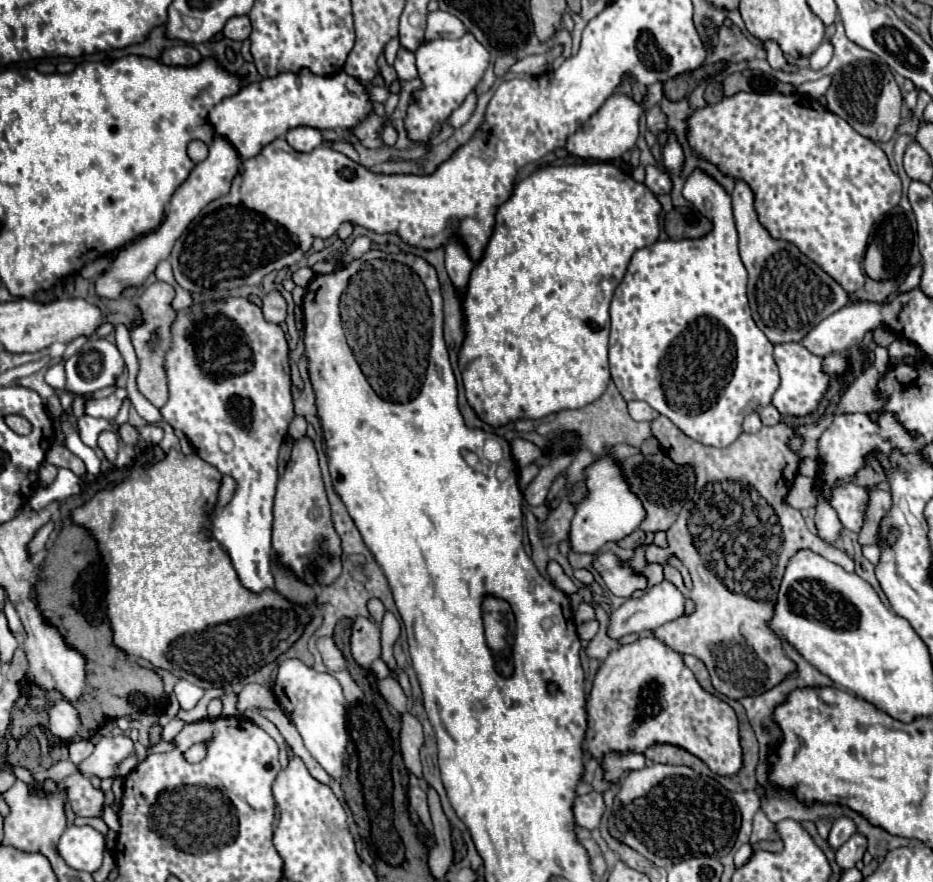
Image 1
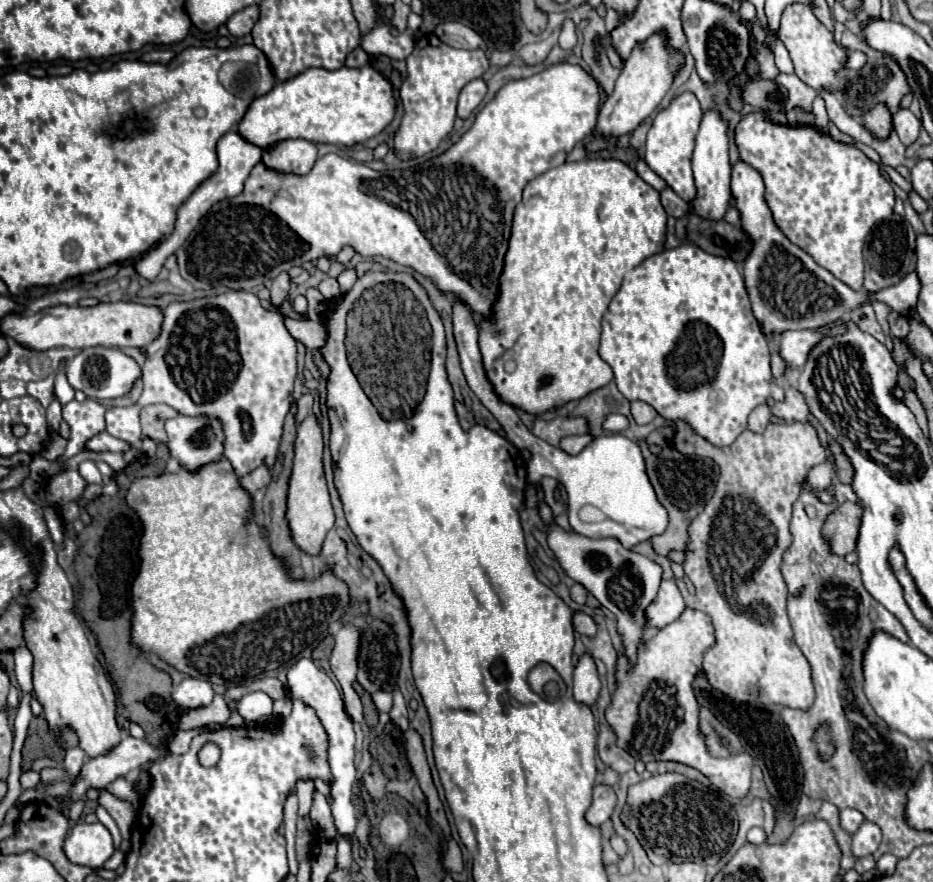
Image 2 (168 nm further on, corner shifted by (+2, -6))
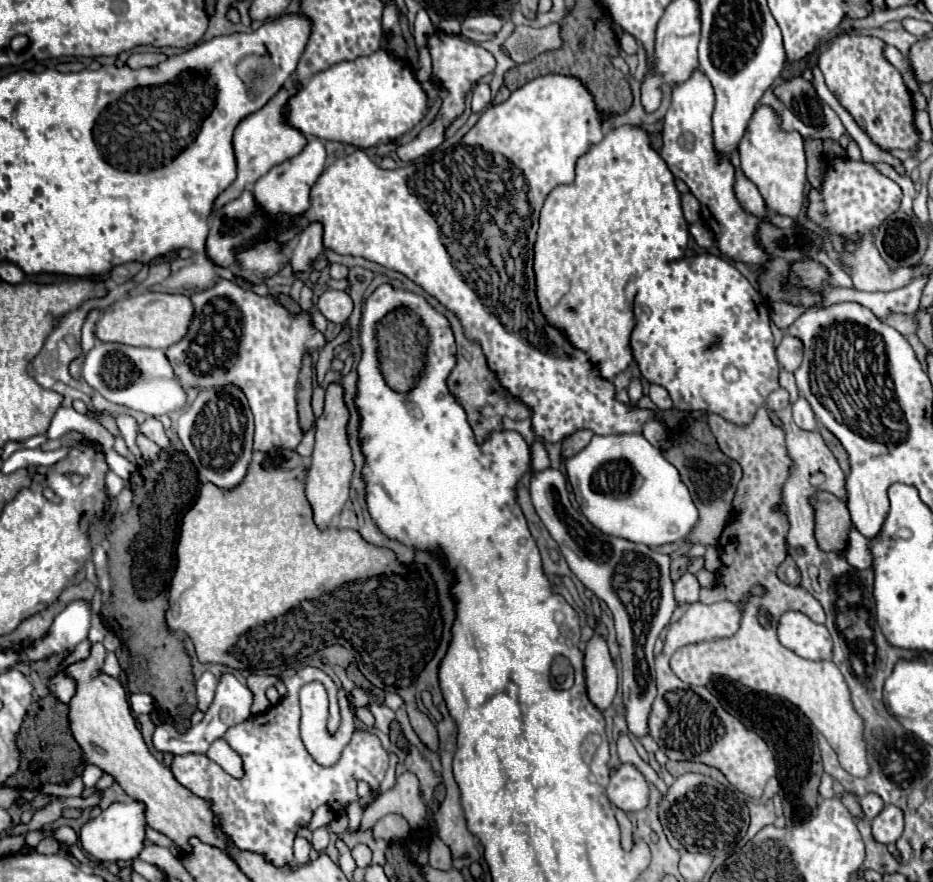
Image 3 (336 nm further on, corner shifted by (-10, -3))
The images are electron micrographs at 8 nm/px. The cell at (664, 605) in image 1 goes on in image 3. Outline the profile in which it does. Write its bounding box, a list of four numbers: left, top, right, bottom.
[674,574,700,604]

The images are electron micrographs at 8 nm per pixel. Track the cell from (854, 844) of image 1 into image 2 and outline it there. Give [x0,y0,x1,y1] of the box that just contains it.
[852,821,882,859]

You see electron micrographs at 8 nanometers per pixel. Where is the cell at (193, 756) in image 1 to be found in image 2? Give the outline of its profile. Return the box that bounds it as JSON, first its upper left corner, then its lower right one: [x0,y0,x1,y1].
[198,743,220,767]

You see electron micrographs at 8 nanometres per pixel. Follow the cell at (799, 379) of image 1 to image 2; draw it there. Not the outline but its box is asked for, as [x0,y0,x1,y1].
[772,351,788,379]

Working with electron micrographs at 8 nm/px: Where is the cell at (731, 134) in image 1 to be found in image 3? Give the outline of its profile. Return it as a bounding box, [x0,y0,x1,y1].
[808,158,902,234]

